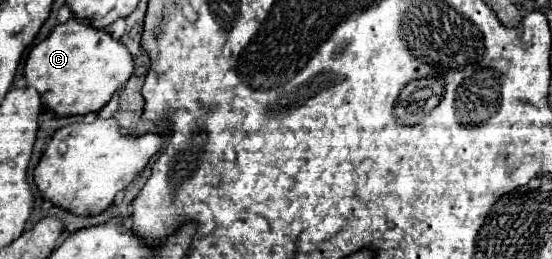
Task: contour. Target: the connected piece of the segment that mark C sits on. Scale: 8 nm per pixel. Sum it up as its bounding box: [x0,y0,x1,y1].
[24,19,134,117]

